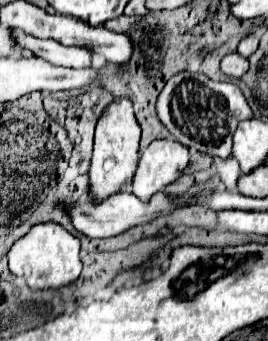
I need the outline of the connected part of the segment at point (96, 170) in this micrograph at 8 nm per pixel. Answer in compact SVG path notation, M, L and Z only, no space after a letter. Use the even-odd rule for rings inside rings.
M118 100L108 110L104 110L98 126L96 126L96 138L94 138L94 156L90 166L90 194L94 202L102 202L116 192L126 182L134 180L136 168L138 168L138 140L140 140L140 126L132 114L130 100Z

